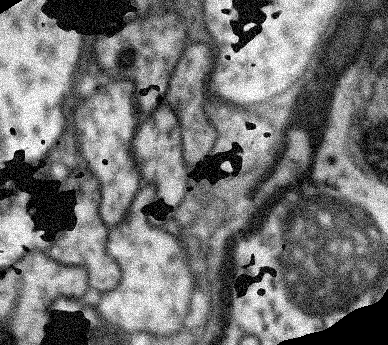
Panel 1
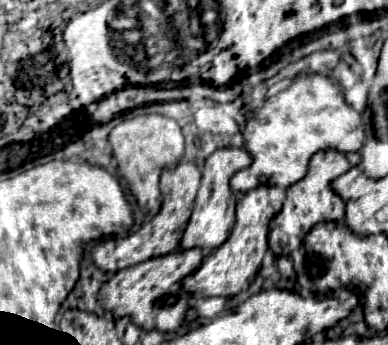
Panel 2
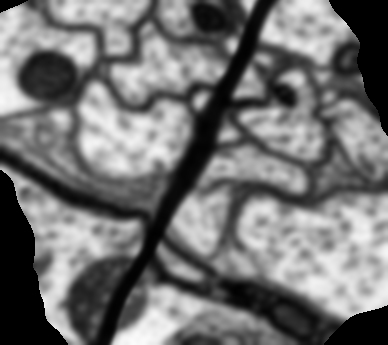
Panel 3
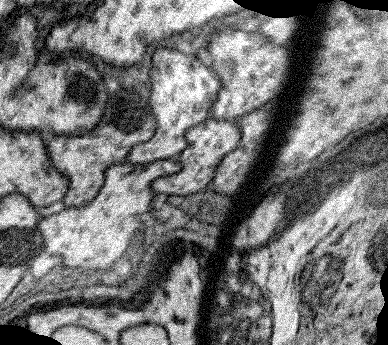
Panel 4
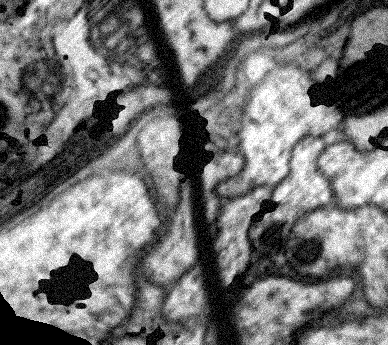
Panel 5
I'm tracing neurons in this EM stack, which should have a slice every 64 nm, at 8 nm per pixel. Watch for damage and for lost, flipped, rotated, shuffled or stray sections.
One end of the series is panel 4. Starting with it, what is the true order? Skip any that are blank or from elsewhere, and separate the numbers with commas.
4, 5, 1, 2, 3

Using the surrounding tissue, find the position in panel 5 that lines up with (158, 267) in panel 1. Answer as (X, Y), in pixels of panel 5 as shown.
(266, 123)

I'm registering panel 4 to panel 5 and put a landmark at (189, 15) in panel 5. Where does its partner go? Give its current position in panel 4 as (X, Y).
(181, 340)

